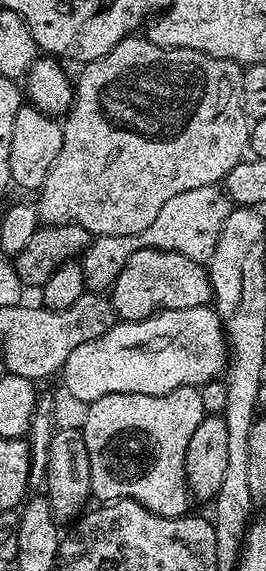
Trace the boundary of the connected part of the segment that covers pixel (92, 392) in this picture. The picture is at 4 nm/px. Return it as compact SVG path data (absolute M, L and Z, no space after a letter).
M211 306L157 311L149 319L137 323L118 321L102 337L78 345L64 362L62 387L87 404L110 393L165 395L179 387L199 388L200 384L223 376L228 364L228 342L219 315Z

